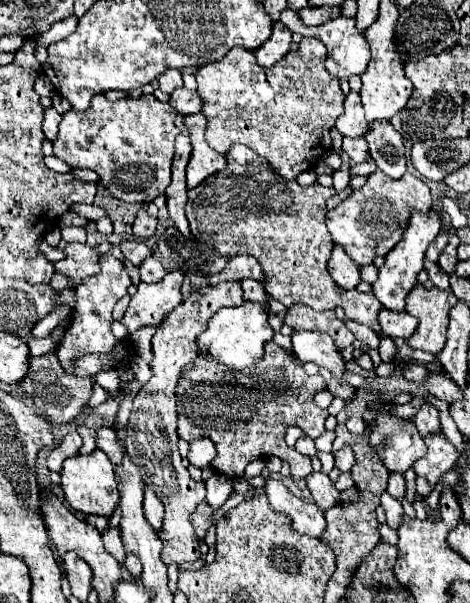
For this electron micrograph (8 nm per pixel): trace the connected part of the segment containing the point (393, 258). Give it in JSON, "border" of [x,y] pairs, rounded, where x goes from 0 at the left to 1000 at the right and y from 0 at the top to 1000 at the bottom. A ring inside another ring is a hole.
{"border":[[[915,347],[915,353],[872,353],[872,373],[864,373],[864,386],[855,386],[855,400],[847,400],[847,406],[821,423],[821,436],[809,443],[804,463],[791,473],[796,489],[817,509],[838,516],[860,512],[860,496],[868,483],[885,473],[885,456],[902,446],[902,420],[936,383],[940,383],[940,360],[923,347]]]}

